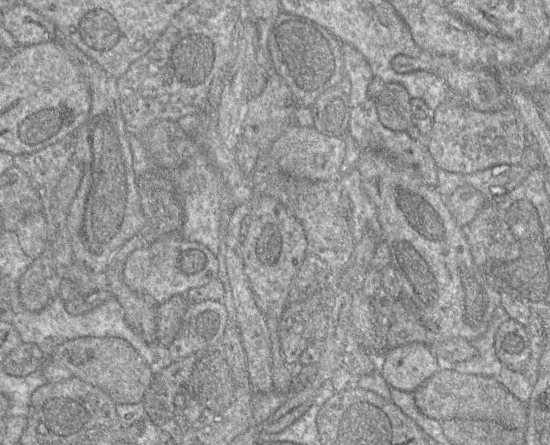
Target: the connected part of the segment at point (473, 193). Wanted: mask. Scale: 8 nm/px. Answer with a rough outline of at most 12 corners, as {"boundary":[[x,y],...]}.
{"boundary":[[458,187],[446,205],[461,227],[475,219],[487,197]]}

